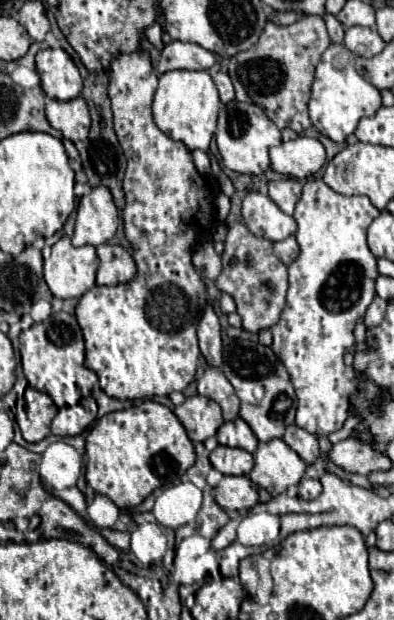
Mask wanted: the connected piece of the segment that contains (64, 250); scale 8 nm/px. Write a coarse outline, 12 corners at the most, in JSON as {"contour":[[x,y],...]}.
{"contour":[[63,236],[45,260],[55,298],[79,298],[95,286],[95,246]]}

